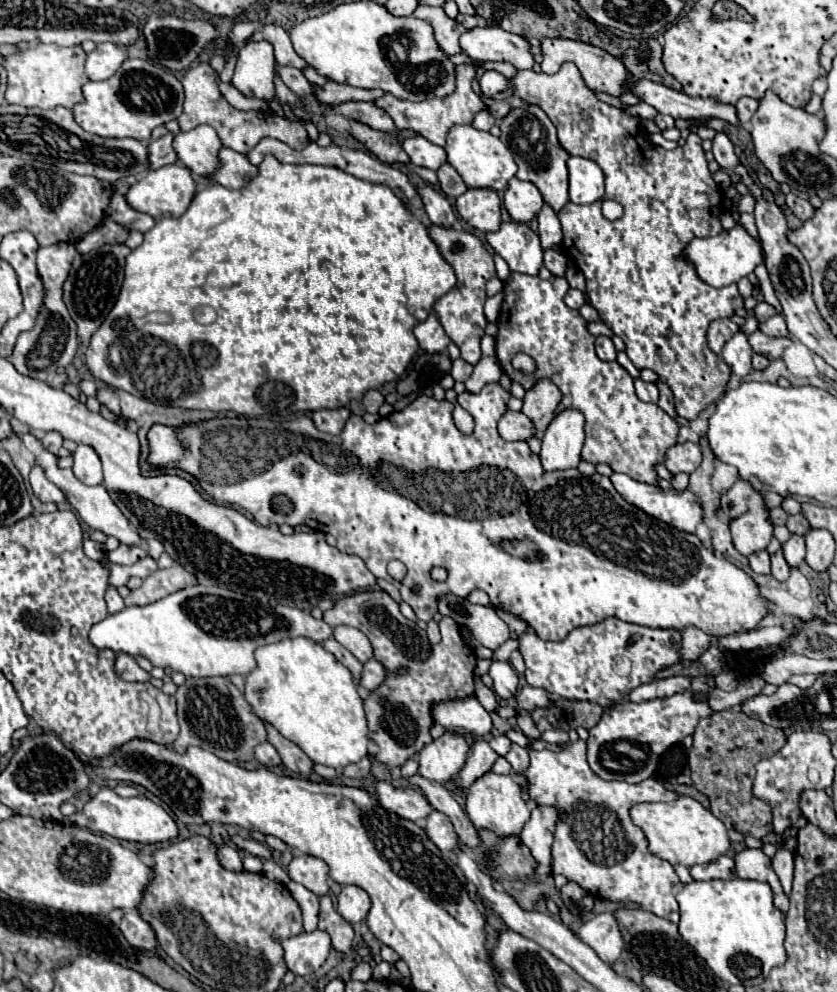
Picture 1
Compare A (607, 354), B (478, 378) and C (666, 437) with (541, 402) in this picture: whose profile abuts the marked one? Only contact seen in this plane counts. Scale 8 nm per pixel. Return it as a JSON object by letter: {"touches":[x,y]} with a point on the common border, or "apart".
{"A":"apart","B":"apart","C":{"touches":[554,385]}}

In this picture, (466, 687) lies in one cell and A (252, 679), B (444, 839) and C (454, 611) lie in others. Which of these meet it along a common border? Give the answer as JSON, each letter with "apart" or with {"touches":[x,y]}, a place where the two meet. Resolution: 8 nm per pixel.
{"A":{"touches":[366,718]},"B":"apart","C":{"touches":[452,619]}}

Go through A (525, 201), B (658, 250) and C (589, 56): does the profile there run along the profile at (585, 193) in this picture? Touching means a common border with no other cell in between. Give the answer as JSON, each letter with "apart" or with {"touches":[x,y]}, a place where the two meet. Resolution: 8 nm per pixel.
{"A":"apart","B":{"touches":[604,181]},"C":"apart"}

